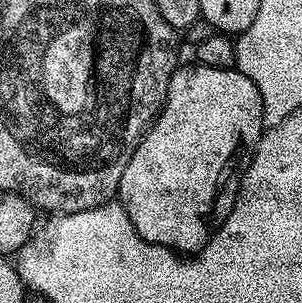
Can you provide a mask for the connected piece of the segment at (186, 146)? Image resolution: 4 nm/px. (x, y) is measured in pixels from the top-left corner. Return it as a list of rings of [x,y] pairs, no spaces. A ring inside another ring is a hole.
[[[190,64],[176,68],[171,76],[159,116],[144,133],[137,151],[133,151],[133,159],[129,159],[125,175],[121,175],[117,194],[118,204],[129,215],[141,239],[180,255],[198,255],[227,218],[229,211],[233,211],[251,156],[255,154],[265,132],[261,95],[253,79],[236,68],[218,69]]]

